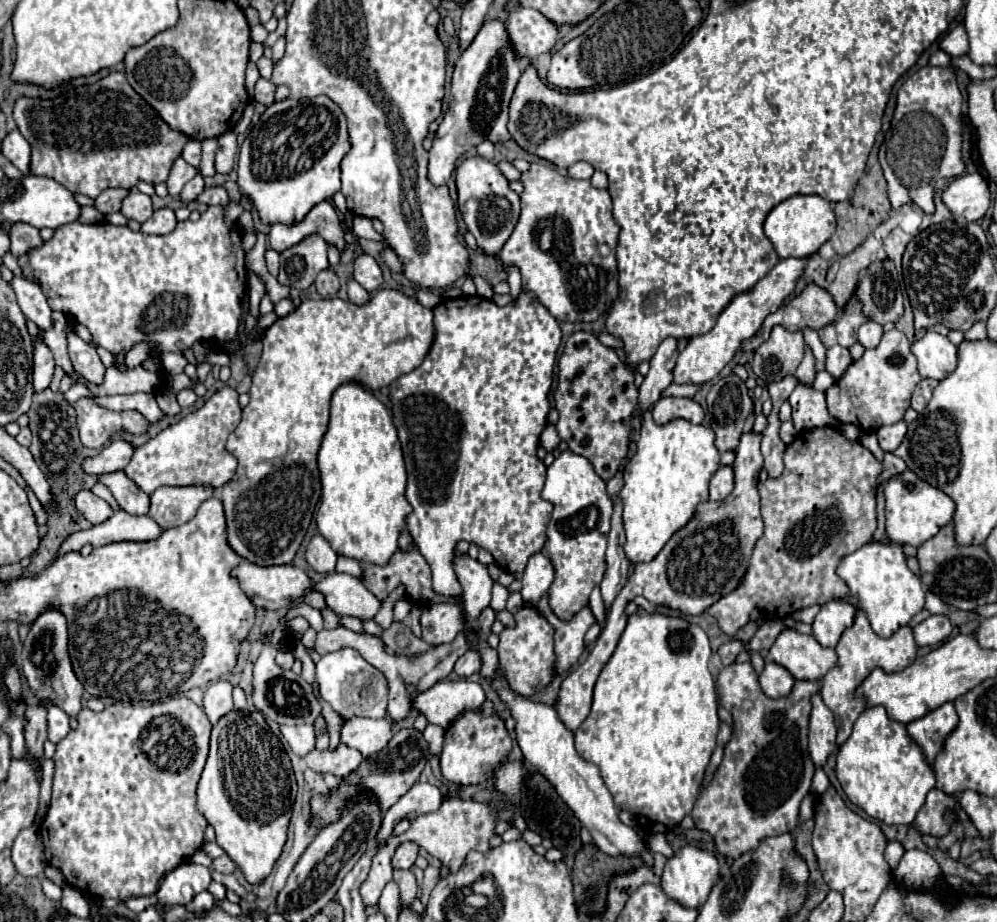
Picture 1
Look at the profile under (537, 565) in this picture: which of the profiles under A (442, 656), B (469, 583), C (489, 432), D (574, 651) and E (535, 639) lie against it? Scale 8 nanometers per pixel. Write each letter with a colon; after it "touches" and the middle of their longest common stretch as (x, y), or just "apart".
A: apart
B: apart
C: touches (529, 559)
D: touches (539, 599)
E: touches (530, 606)

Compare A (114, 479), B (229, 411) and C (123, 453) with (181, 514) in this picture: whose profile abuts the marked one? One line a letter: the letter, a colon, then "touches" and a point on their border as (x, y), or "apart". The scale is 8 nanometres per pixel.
A: touches (149, 504)
B: touches (185, 484)
C: apart

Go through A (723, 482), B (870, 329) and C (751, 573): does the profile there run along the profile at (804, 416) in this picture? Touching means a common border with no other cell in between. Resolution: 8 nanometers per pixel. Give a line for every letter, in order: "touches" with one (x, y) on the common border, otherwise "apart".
A: apart
B: apart
C: touches (816, 428)

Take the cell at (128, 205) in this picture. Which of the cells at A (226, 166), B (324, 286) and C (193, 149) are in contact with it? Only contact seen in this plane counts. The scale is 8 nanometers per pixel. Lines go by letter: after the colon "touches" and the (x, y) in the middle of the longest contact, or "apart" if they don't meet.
A: apart
B: apart
C: apart

